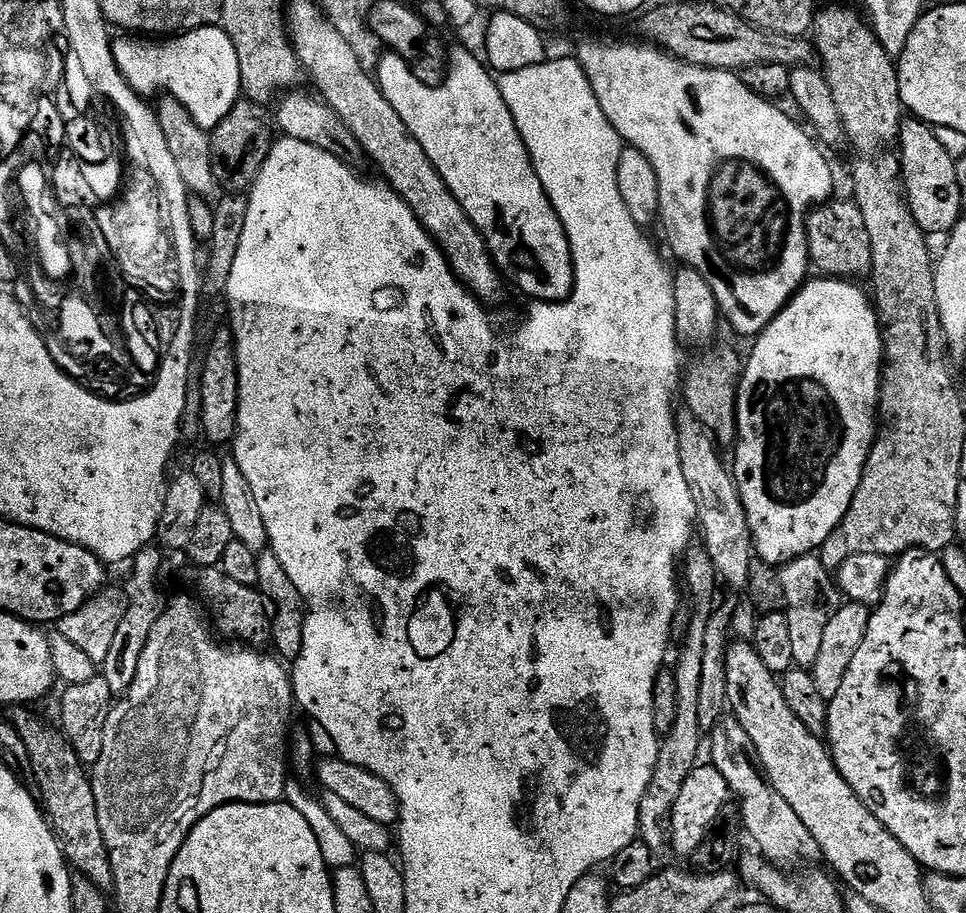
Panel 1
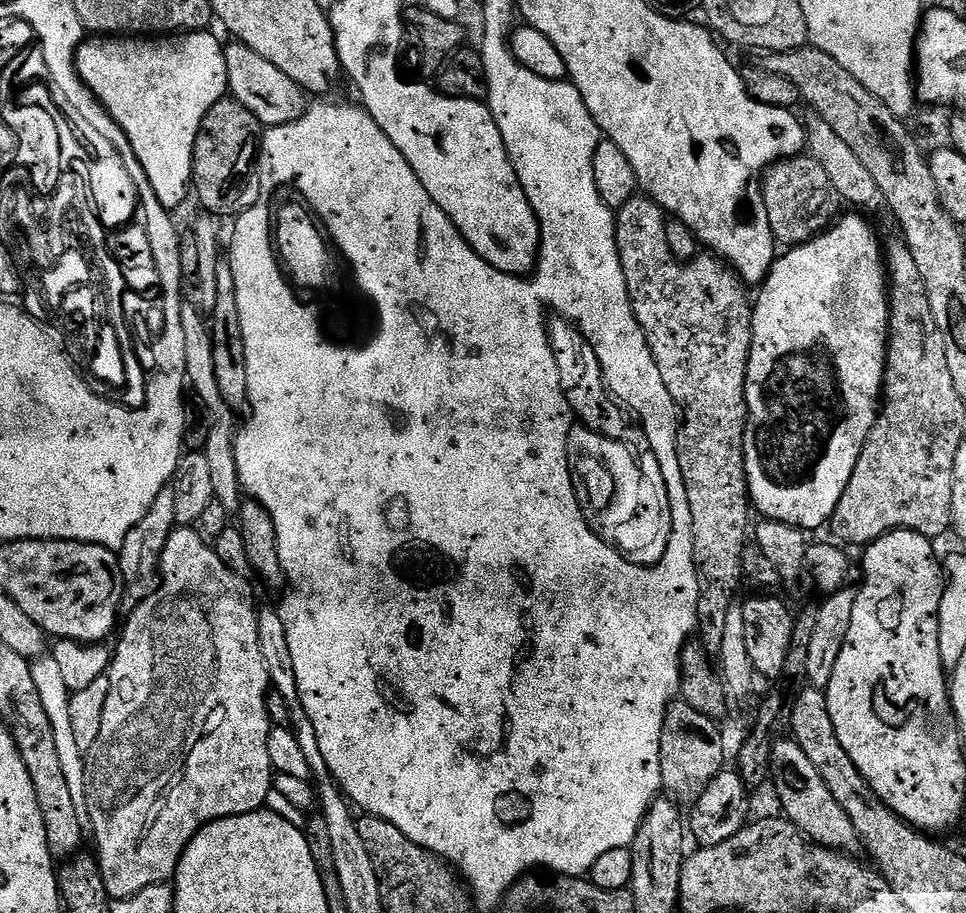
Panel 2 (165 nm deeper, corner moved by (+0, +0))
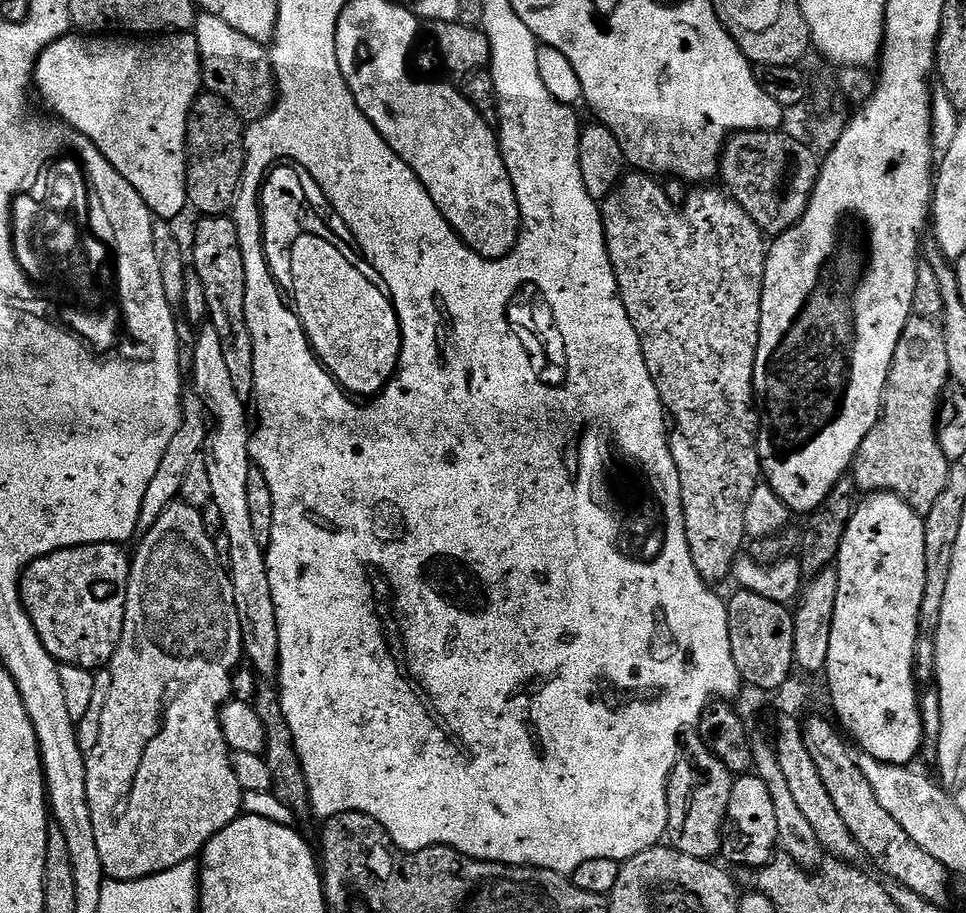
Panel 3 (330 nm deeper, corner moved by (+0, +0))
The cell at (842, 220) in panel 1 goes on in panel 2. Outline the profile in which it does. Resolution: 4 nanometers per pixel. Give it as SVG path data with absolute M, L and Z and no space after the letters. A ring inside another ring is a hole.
M807 154L780 160L765 171L762 177L764 205L770 218L771 232L784 248L796 247L825 231L841 215L842 201L834 182Z

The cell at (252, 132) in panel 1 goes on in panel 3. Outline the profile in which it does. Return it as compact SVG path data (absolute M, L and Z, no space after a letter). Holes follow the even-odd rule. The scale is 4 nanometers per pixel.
M205 91L197 96L192 103L188 115L188 129L186 130L186 146L188 153L188 203L200 211L201 217L227 216L235 209L236 198L240 194L240 184L244 180L244 133L245 121L222 98L213 92Z

